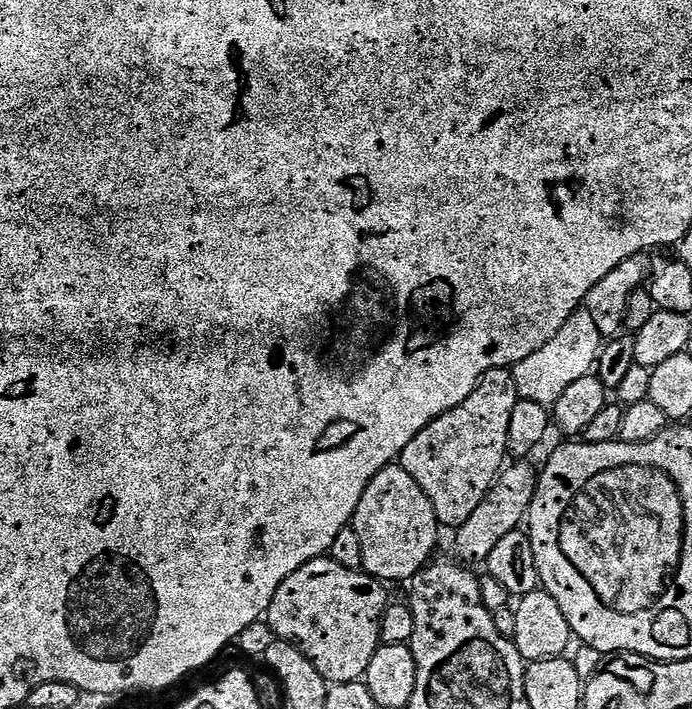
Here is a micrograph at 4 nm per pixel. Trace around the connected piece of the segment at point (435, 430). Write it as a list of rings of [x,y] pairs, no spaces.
[[[491,368],[485,376],[480,379],[480,385],[472,391],[470,398],[454,410],[443,412],[437,420],[430,422],[414,437],[406,446],[406,450],[398,457],[400,467],[422,486],[426,498],[434,506],[436,520],[445,529],[457,530],[470,518],[474,510],[481,506],[482,500],[486,498],[487,492],[500,475],[506,464],[508,456],[508,435],[510,434],[510,414],[514,414],[514,406],[518,397],[514,378],[507,368]]]

